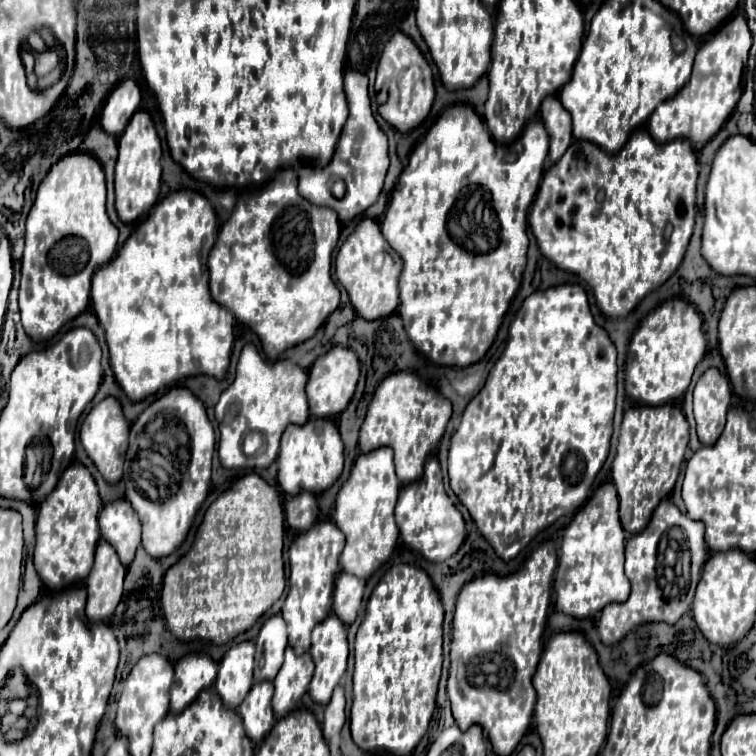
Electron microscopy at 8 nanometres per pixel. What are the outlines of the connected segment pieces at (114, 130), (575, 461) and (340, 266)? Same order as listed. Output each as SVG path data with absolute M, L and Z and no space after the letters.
M133 80L121 82L117 90L113 90L101 112L101 128L111 136L121 136L129 118L139 110L141 92Z
M561 284L555 288L549 288L545 292L535 292L529 298L525 298L523 306L519 308L515 320L509 326L509 344L501 358L495 362L491 368L485 386L481 392L467 404L461 424L455 430L451 438L451 448L449 448L449 478L451 478L451 488L461 500L461 504L469 510L473 522L477 524L481 536L493 546L495 554L503 560L509 562L513 560L541 530L551 526L557 518L563 514L571 514L579 510L589 496L589 490L593 486L593 480L597 472L601 470L603 462L609 456L611 448L611 434L613 434L613 414L615 414L615 394L617 394L617 352L613 342L609 340L607 332L599 328L591 316L587 294L581 286L577 284Z
M363 220L343 242L335 258L335 276L347 290L351 306L363 320L379 320L391 316L399 306L397 278L401 274L401 258L389 250L381 228L375 220Z

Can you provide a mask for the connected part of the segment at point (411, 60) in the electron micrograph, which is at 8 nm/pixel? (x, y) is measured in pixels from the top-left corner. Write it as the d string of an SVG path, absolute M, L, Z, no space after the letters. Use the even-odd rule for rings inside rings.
M395 34L385 44L385 50L377 66L375 92L385 94L385 100L377 106L377 112L383 116L383 120L389 126L399 130L401 134L411 132L427 118L435 100L435 79L431 74L431 66L427 64L421 50L415 46L415 42L409 36Z

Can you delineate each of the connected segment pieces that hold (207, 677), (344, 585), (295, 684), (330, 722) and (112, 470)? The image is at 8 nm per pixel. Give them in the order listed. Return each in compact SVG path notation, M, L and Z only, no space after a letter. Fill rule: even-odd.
M185 656L175 666L175 682L171 690L171 714L179 714L197 700L199 692L213 686L217 676L217 662L209 656Z
M341 572L335 582L333 612L339 616L339 620L345 626L351 626L357 618L363 598L363 586L365 584L359 578L353 578L353 574L345 574L345 572Z
M289 646L285 650L285 662L273 680L275 694L273 694L273 712L277 718L299 708L301 696L307 692L307 686L313 676L313 660L309 654L297 656Z
M337 686L331 702L325 706L325 722L323 722L325 740L339 734L343 724L345 724L345 696L343 696L343 688Z
M105 398L103 402L99 402L89 416L85 418L81 432L79 432L81 444L87 452L87 456L93 460L95 468L101 472L101 476L105 478L105 482L109 484L117 484L123 476L123 462L125 462L125 452L129 448L129 424L123 418L123 410L121 404L115 398Z

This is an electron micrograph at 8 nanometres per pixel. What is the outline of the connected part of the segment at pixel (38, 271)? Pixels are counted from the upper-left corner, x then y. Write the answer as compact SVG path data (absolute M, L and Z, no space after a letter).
M89 154L61 158L37 190L27 218L19 288L21 324L33 342L49 340L65 322L87 310L91 276L115 256L119 230L105 212L105 196L103 168Z

